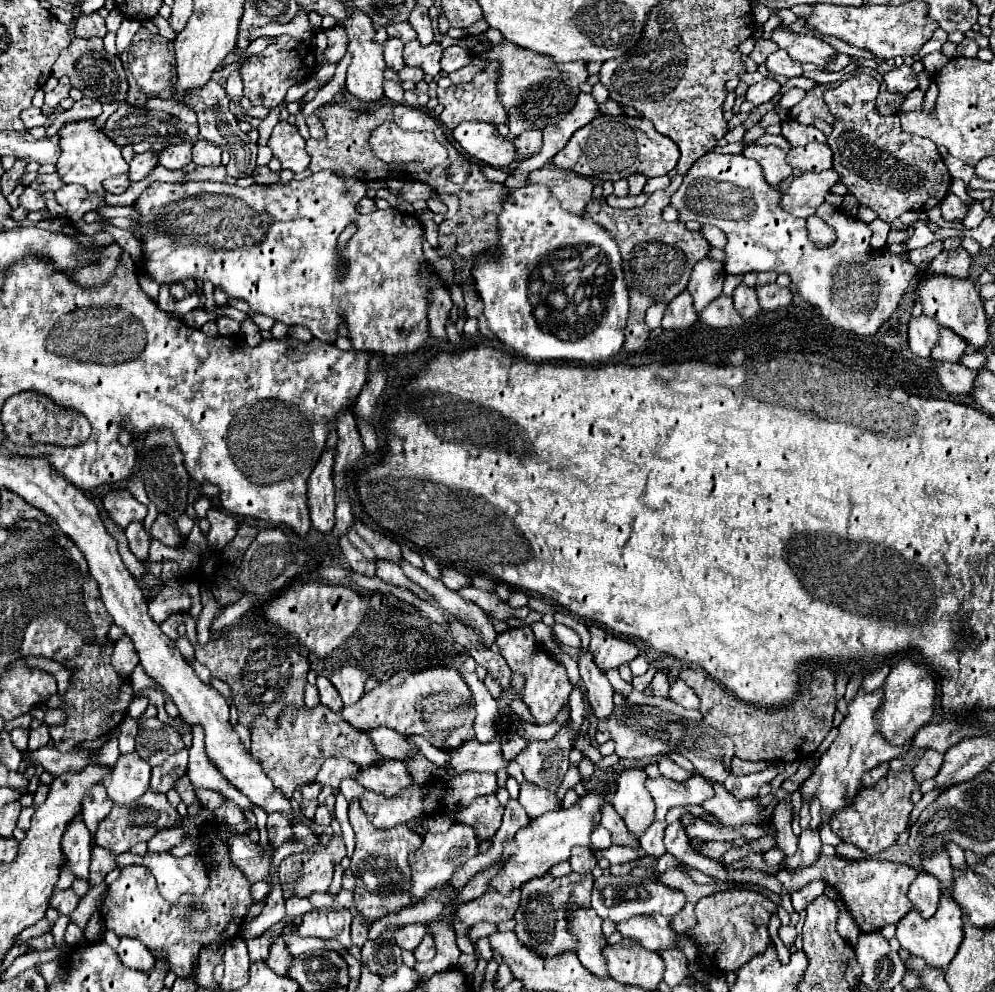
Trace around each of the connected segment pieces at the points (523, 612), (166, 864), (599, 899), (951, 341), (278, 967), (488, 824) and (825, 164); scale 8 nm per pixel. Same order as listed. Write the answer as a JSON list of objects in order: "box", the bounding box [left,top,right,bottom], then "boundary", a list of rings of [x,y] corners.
[{"box":[458,587,530,621],"boundary":[[[462,587],[458,591],[460,597],[476,603],[478,607],[482,607],[488,617],[492,619],[498,619],[498,621],[506,621],[510,617],[516,617],[516,619],[526,619],[528,613],[530,613],[530,607],[520,607],[520,609],[514,609],[510,607],[508,603],[504,603],[496,593],[488,593],[488,591],[480,591],[476,587]]]},{"box":[116,853,208,901],"boundary":[[[122,853],[116,857],[116,867],[124,869],[130,865],[148,867],[154,873],[160,895],[166,901],[178,901],[184,893],[200,897],[208,887],[206,867],[200,855],[186,855],[178,859],[172,853]]]},{"box":[590,875,686,923],"boundary":[[[602,875],[594,881],[590,905],[592,905],[592,909],[596,909],[596,913],[602,919],[610,919],[616,923],[616,921],[624,921],[634,915],[652,915],[652,913],[672,917],[684,908],[685,903],[686,895],[680,889],[662,885],[656,879],[642,879],[642,877],[634,877],[634,875],[620,875],[620,877]]]},{"box":[930,327,966,361],"boundary":[[[940,327],[940,341],[938,345],[934,345],[930,357],[934,361],[958,361],[964,351],[966,351],[966,341],[958,337],[954,331]]]},{"box":[266,935,292,975],"boundary":[[[282,935],[276,937],[276,943],[272,945],[266,963],[270,965],[270,969],[272,969],[274,973],[286,975],[286,971],[288,971],[288,967],[290,967],[290,963],[292,963],[292,955],[290,955],[288,947],[284,945],[284,937],[282,937]]]},{"box":[456,793,504,843],"boundary":[[[490,793],[484,797],[476,797],[462,811],[462,817],[458,817],[456,823],[474,825],[474,831],[478,833],[478,841],[482,843],[494,837],[494,833],[498,831],[502,823],[502,813],[504,813],[504,807],[498,803],[496,793]]]},{"box":[786,143,832,171],"boundary":[[[810,143],[806,147],[792,147],[786,161],[800,171],[826,171],[832,169],[832,153],[828,143]]]}]

